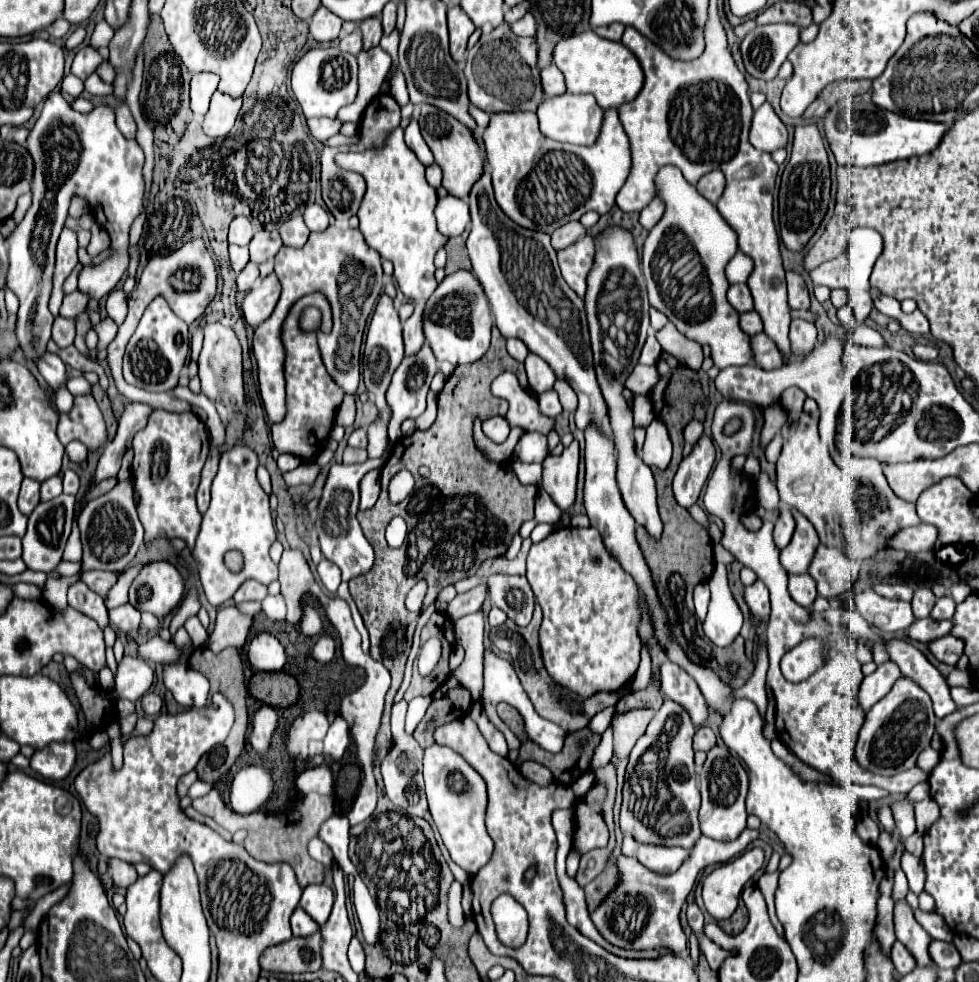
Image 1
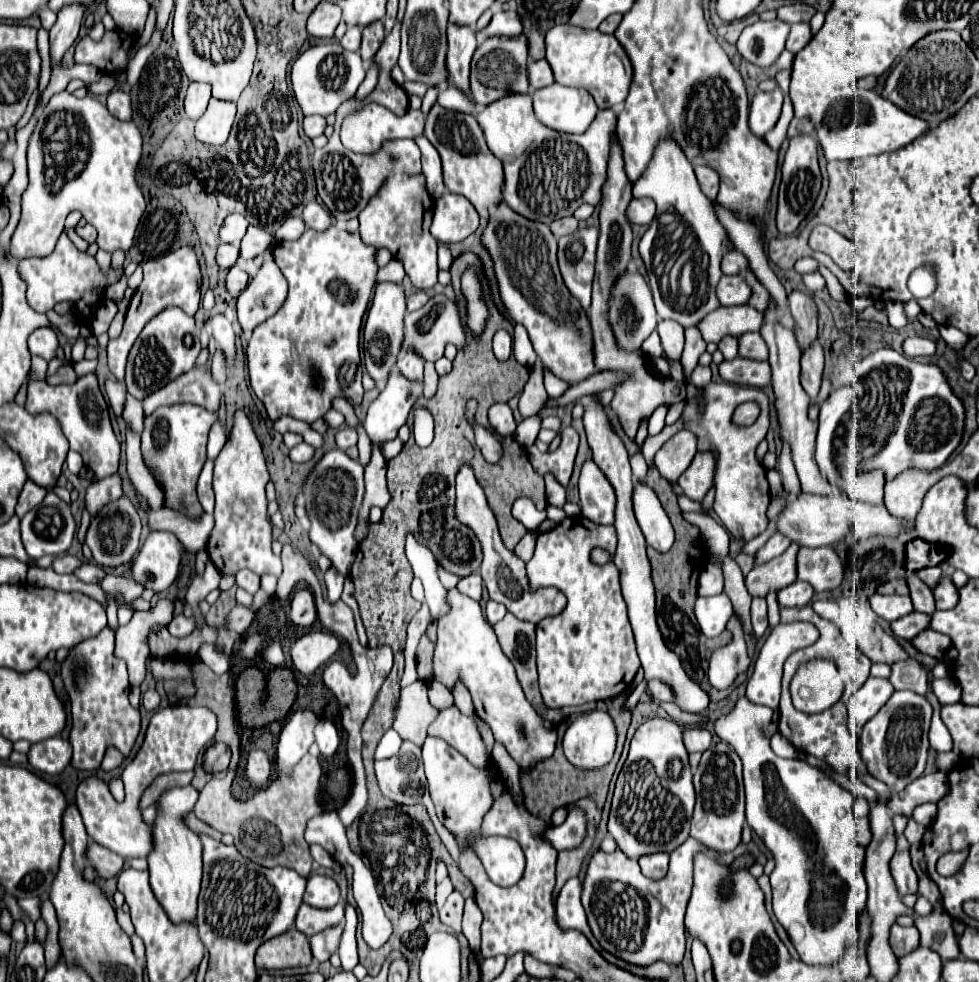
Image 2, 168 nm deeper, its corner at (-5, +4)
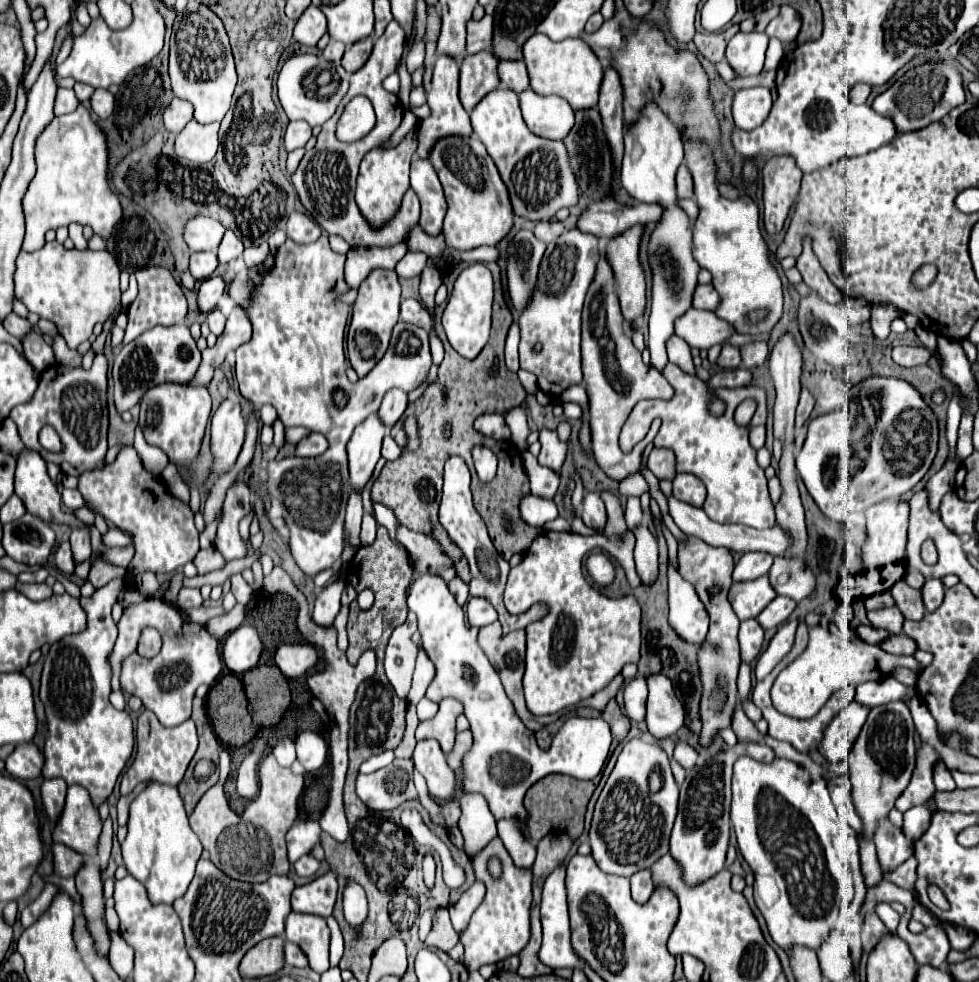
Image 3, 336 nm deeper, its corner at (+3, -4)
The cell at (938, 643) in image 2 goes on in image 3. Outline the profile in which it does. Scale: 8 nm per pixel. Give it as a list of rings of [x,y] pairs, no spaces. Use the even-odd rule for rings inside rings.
[[[892,635],[888,637],[882,645],[880,645],[884,651],[892,653],[892,655],[914,655],[918,651],[918,645],[916,641],[912,641],[908,635]]]

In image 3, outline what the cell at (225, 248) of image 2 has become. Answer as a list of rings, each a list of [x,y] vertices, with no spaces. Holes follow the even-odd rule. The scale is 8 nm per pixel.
[[[206,251],[206,253],[192,253],[192,257],[190,257],[190,271],[200,281],[208,279],[216,271],[216,267],[218,267],[216,253],[210,253],[210,251]]]

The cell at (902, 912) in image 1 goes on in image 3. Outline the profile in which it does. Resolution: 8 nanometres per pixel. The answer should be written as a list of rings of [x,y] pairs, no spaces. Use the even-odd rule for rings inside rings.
[[[888,819],[880,823],[880,829],[874,835],[874,845],[878,851],[878,863],[880,863],[882,875],[890,873],[908,857],[912,857],[912,843],[906,841],[902,831],[892,827]]]

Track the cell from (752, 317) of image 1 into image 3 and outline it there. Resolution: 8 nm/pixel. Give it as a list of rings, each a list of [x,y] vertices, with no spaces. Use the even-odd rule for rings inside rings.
[[[690,309],[676,319],[676,335],[690,347],[710,349],[712,345],[724,345],[734,335],[734,327],[712,311]]]

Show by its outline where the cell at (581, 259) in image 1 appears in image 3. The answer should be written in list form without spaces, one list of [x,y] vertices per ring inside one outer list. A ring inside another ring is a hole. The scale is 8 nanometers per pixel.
[[[578,229],[564,231],[560,239],[548,245],[544,259],[540,263],[540,275],[538,275],[538,287],[534,295],[534,303],[530,303],[524,313],[518,317],[520,325],[520,369],[532,371],[538,377],[538,387],[548,393],[548,397],[556,399],[560,391],[574,383],[582,383],[582,371],[580,371],[580,315],[582,315],[582,303],[586,297],[588,283],[592,281],[596,259],[598,259],[598,237],[590,233],[582,233]],[[536,343],[542,343],[542,351],[536,351]]]

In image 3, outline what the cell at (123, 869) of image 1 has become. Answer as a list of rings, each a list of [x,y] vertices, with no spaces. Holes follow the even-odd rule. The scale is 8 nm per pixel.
[[[54,845],[54,875],[58,877],[76,877],[84,865],[84,855],[72,851],[64,845]]]

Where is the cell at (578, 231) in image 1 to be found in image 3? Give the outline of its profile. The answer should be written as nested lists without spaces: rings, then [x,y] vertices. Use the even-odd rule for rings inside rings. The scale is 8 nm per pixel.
[[[544,221],[544,223],[536,223],[536,229],[534,229],[534,235],[536,239],[544,241],[544,243],[552,243],[556,241],[560,235],[564,233],[564,225],[560,221]]]

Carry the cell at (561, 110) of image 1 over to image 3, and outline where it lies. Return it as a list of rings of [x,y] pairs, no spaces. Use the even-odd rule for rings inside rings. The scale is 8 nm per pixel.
[[[532,89],[520,95],[522,117],[528,129],[546,139],[566,139],[574,127],[574,109],[558,95],[538,95]]]

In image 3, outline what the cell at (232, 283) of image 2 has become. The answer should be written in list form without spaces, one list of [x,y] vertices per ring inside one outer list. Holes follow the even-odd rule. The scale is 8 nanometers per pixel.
[[[210,277],[198,287],[198,307],[202,313],[210,313],[222,295],[226,293],[226,281],[222,277]]]

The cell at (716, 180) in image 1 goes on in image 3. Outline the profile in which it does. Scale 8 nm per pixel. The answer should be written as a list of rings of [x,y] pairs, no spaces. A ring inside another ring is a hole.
[[[682,163],[676,175],[676,187],[678,187],[678,197],[682,199],[694,199],[694,183],[688,167]]]

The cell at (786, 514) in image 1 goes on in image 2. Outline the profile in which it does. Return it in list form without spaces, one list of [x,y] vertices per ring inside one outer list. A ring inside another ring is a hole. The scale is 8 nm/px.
[[[780,533],[772,535],[772,537],[764,543],[764,547],[760,547],[758,553],[754,555],[754,565],[762,565],[762,563],[766,563],[766,561],[770,561],[770,559],[774,559],[774,557],[778,557],[778,555],[782,555],[788,547],[790,547],[790,539],[788,539],[788,537],[780,535]]]

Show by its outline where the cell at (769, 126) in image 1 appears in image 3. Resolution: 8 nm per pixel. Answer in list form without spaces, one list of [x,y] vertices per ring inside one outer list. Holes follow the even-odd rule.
[[[750,87],[740,89],[734,95],[732,115],[738,129],[752,131],[764,123],[772,109],[772,95],[768,87]]]

